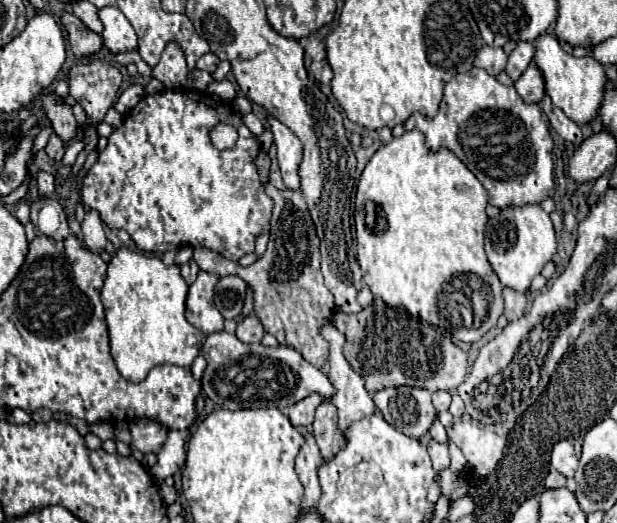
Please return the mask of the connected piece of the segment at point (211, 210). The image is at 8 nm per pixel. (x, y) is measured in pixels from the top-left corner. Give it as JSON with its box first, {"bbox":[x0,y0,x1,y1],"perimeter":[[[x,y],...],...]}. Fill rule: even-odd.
{"bbox":[80,90,272,262],"perimeter":[[[164,90],[144,96],[124,118],[124,124],[112,132],[108,146],[100,152],[96,164],[80,182],[82,204],[96,210],[106,226],[120,228],[130,234],[142,252],[162,254],[182,246],[210,248],[224,258],[238,262],[254,250],[260,232],[270,226],[272,200],[258,180],[254,160],[260,144],[256,136],[240,124],[240,114],[208,96],[208,92]],[[216,124],[232,124],[238,130],[238,142],[228,150],[218,150],[210,142],[210,132]]]}

